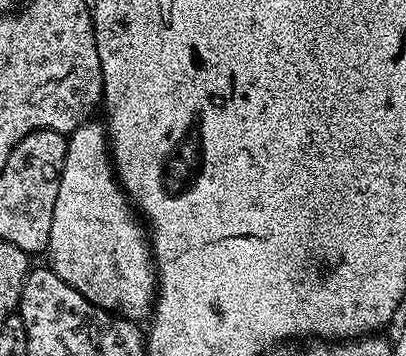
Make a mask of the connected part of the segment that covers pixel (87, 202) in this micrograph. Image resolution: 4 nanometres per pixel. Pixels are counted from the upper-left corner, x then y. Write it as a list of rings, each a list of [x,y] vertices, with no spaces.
[[[89,118],[70,133],[67,141],[66,162],[62,166],[62,178],[58,186],[58,202],[54,202],[54,218],[50,222],[47,267],[58,274],[62,282],[74,286],[82,298],[94,302],[94,306],[115,312],[126,320],[143,321],[151,317],[154,311],[158,287],[156,265],[149,233],[132,201],[120,187],[116,169],[112,167],[105,125],[101,121],[99,124],[96,118]]]

